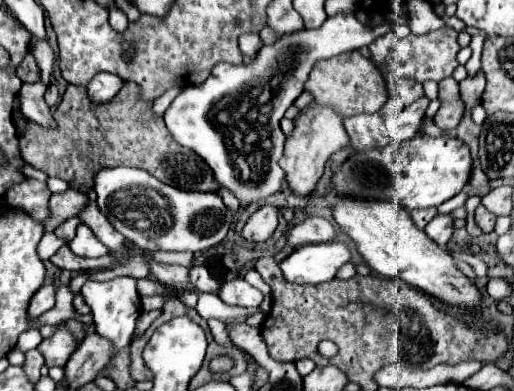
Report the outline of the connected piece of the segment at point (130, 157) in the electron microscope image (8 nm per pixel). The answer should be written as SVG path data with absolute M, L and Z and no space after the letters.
M125 83L111 103L93 105L87 99L85 87L69 85L61 103L53 111L57 127L43 127L35 125L35 121L27 121L27 131L19 139L21 157L49 177L65 179L71 183L71 189L77 191L93 187L95 171L117 165L145 169L163 183L185 191L219 191L219 183L215 181L209 165L199 159L195 151L173 141L163 117L153 111L153 101L143 101L139 93L139 85Z

